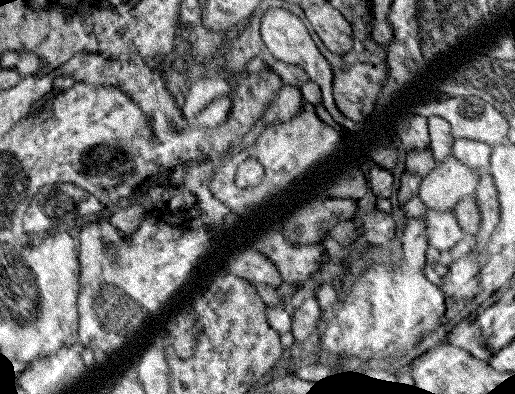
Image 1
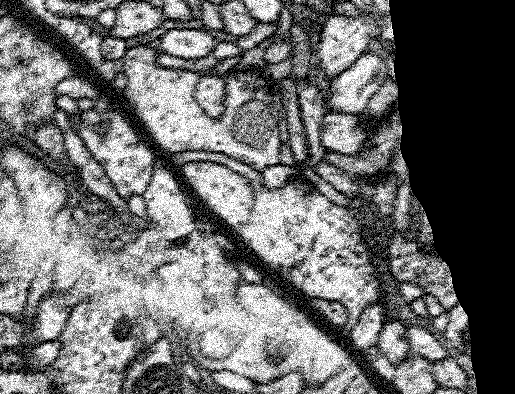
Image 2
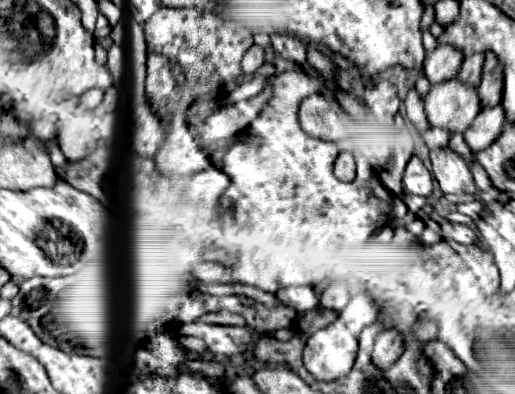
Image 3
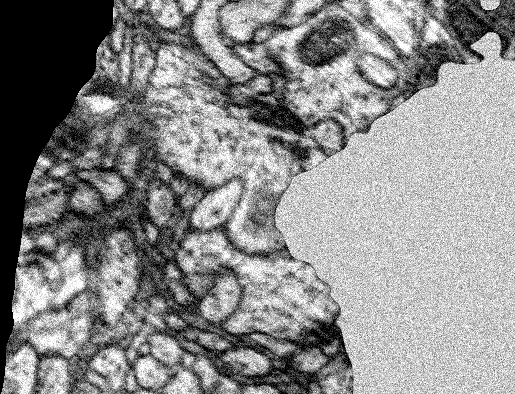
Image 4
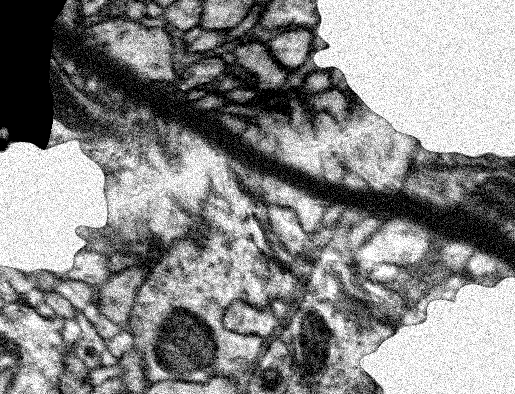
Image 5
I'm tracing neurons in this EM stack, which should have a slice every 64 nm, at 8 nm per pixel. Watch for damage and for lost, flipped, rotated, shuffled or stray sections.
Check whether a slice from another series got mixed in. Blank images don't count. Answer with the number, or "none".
none

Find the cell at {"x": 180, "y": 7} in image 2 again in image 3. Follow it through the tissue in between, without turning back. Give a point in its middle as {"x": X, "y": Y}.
{"x": 437, "y": 139}

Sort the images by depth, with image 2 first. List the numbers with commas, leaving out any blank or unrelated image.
2, 4, 1, 3, 5

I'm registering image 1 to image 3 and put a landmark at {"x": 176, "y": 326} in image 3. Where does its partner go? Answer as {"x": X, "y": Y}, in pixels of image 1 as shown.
{"x": 179, "y": 119}

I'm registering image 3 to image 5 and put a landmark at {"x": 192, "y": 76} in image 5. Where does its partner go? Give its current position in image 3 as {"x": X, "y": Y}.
{"x": 375, "y": 103}

